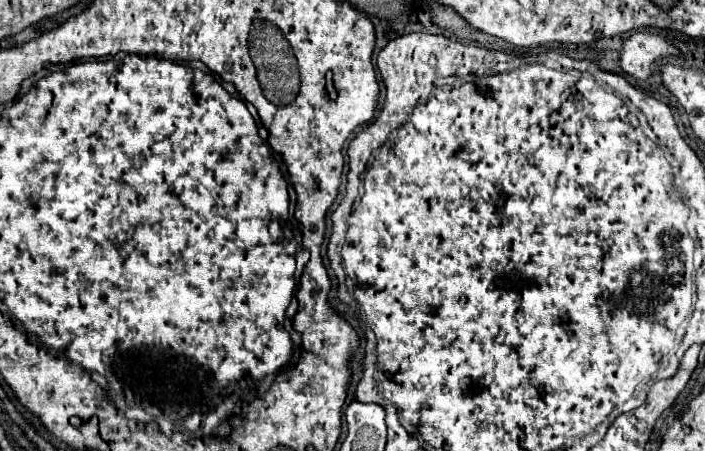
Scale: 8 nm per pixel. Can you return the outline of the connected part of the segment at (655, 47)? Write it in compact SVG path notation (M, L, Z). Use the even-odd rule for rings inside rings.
M637 32L623 44L621 68L639 80L647 80L653 74L653 64L669 56L681 56L681 52L657 34Z

